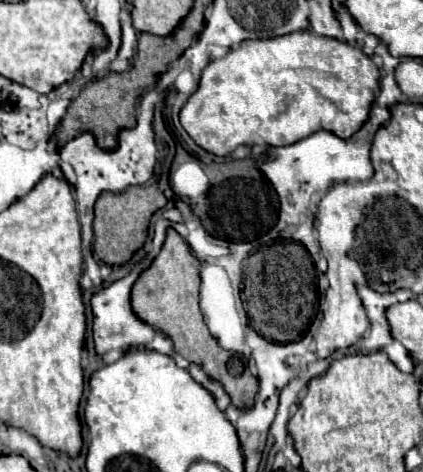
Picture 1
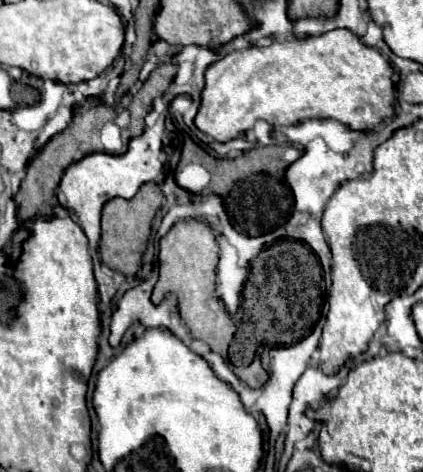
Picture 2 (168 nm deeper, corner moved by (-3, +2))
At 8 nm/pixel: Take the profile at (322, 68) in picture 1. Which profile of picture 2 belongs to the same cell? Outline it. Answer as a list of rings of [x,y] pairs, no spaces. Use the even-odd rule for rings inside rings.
[[[330,30],[322,36],[316,36],[316,38],[302,38],[302,40],[284,40],[284,42],[272,42],[270,46],[250,46],[248,50],[238,50],[238,52],[232,52],[228,56],[222,56],[220,60],[216,60],[214,64],[208,66],[206,70],[206,84],[204,84],[204,90],[202,90],[202,102],[200,102],[200,108],[198,108],[198,114],[194,118],[194,124],[198,126],[200,132],[204,132],[206,136],[214,138],[216,142],[228,142],[228,140],[234,140],[238,138],[240,134],[248,132],[254,128],[256,120],[266,120],[270,126],[294,126],[294,124],[300,124],[300,122],[308,122],[308,120],[324,120],[324,118],[330,118],[330,120],[336,120],[336,122],[342,122],[346,124],[348,128],[352,130],[372,130],[380,124],[382,118],[386,116],[392,116],[394,114],[394,102],[396,102],[396,96],[394,96],[394,82],[392,82],[392,68],[388,64],[388,60],[374,48],[368,48],[360,42],[360,38],[356,34],[352,34],[350,30]]]

